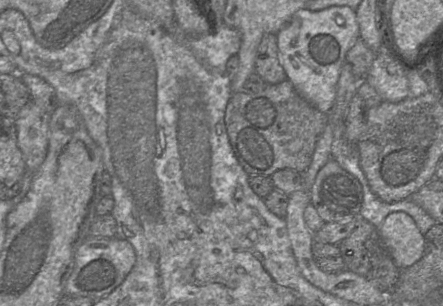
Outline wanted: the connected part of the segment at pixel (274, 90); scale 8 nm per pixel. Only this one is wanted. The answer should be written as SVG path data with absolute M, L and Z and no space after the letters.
M287 79L269 84L259 92L232 93L225 110L225 126L233 153L249 176L271 176L286 168L303 173L327 124L328 114L300 96Z

